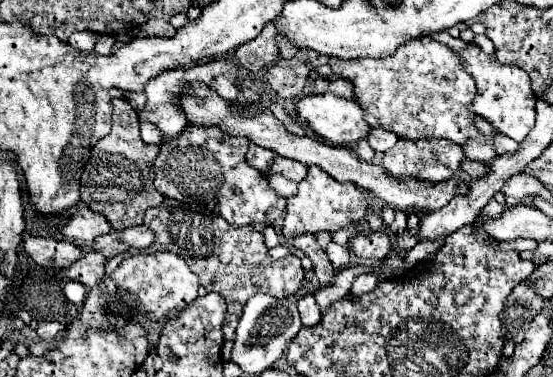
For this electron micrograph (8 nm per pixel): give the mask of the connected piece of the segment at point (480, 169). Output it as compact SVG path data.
M463 160L461 168L463 168L473 180L483 178L483 176L489 174L489 164L483 164L483 162L467 162L467 160Z

